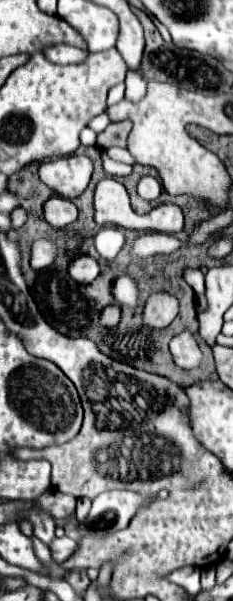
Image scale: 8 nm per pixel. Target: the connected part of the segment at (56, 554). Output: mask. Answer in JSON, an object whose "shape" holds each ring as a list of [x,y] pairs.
{"shape":[[[63,537],[63,539],[53,539],[49,549],[51,549],[51,557],[55,563],[61,563],[63,559],[67,559],[67,555],[73,553],[73,549],[77,547],[77,541],[69,539],[69,537]]]}

